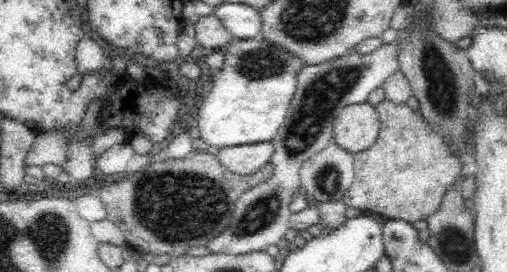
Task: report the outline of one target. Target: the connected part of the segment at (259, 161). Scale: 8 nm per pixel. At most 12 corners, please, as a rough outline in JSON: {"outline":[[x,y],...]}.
{"outline":[[270,142],[221,148],[226,170],[252,174],[269,163]]}

